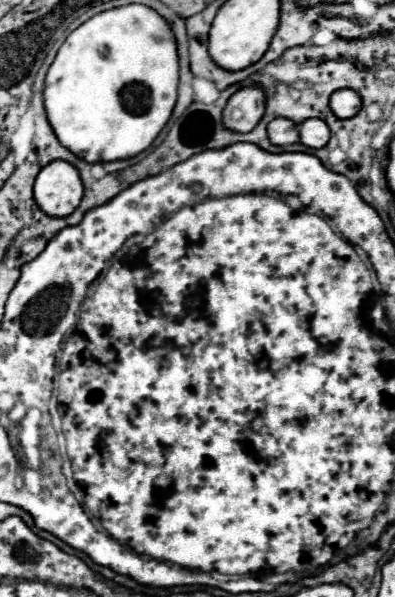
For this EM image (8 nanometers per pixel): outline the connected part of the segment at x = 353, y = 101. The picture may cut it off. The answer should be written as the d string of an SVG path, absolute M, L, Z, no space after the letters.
M340 89L330 97L330 109L340 119L354 117L360 111L360 107L362 107L362 99L352 89Z

